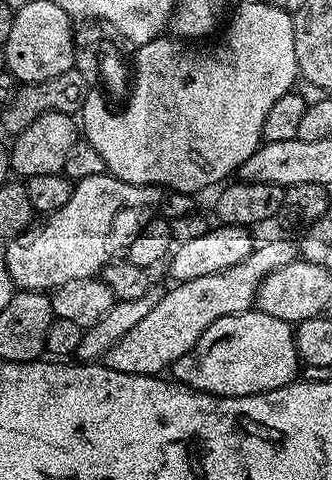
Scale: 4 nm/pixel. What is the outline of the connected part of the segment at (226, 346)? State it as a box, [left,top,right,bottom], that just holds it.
[170,310,301,396]

